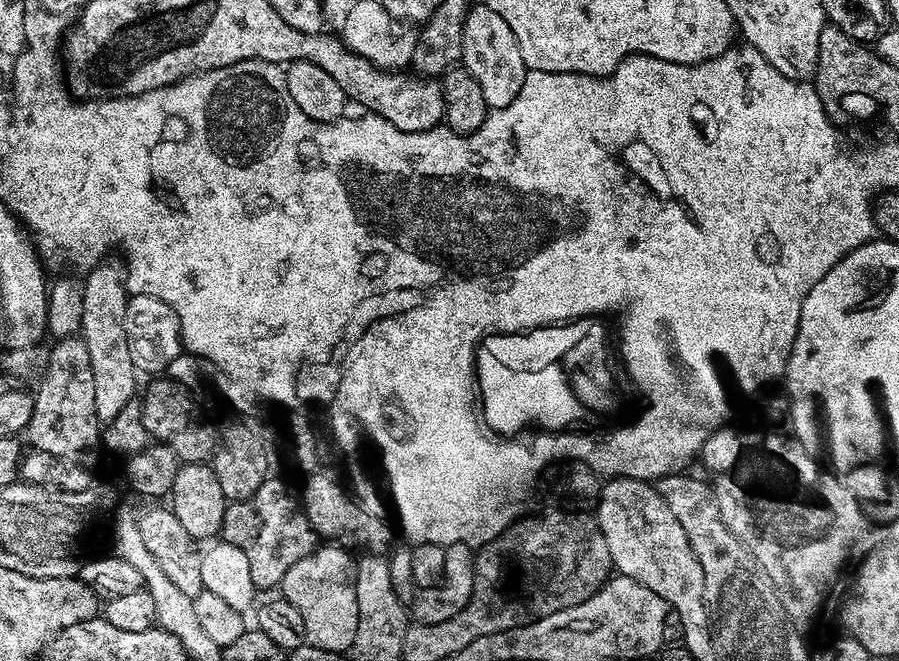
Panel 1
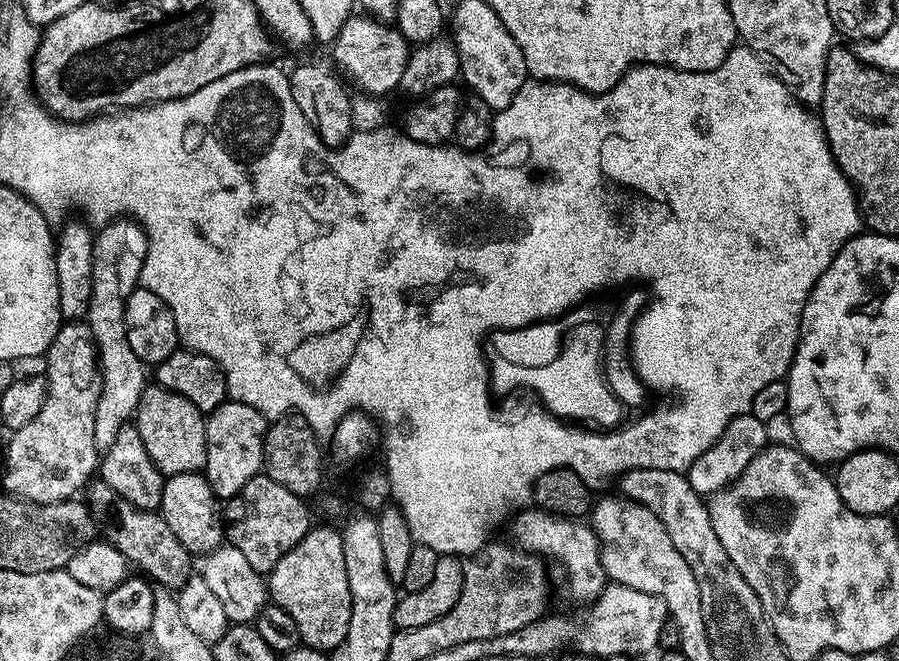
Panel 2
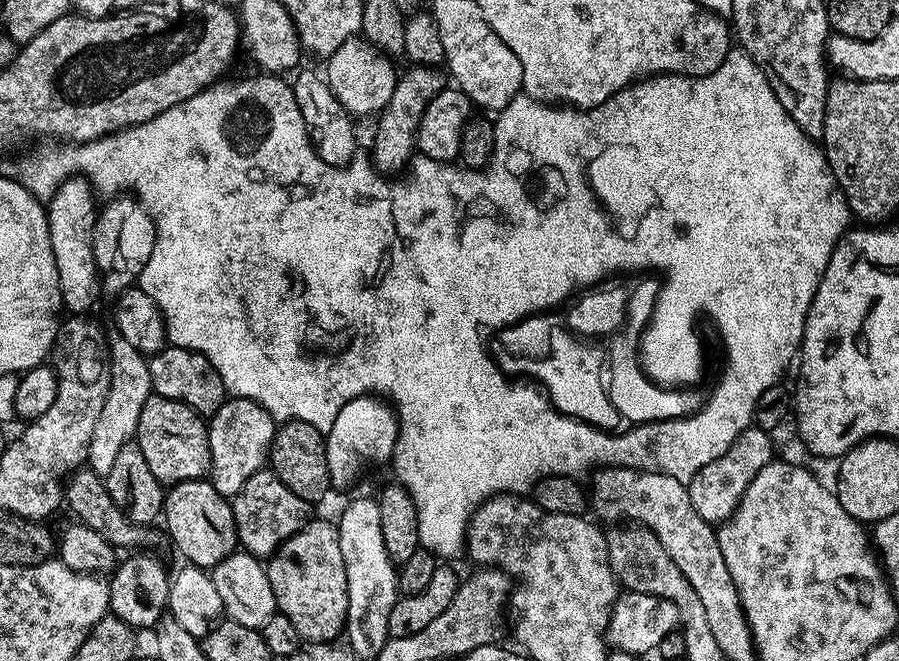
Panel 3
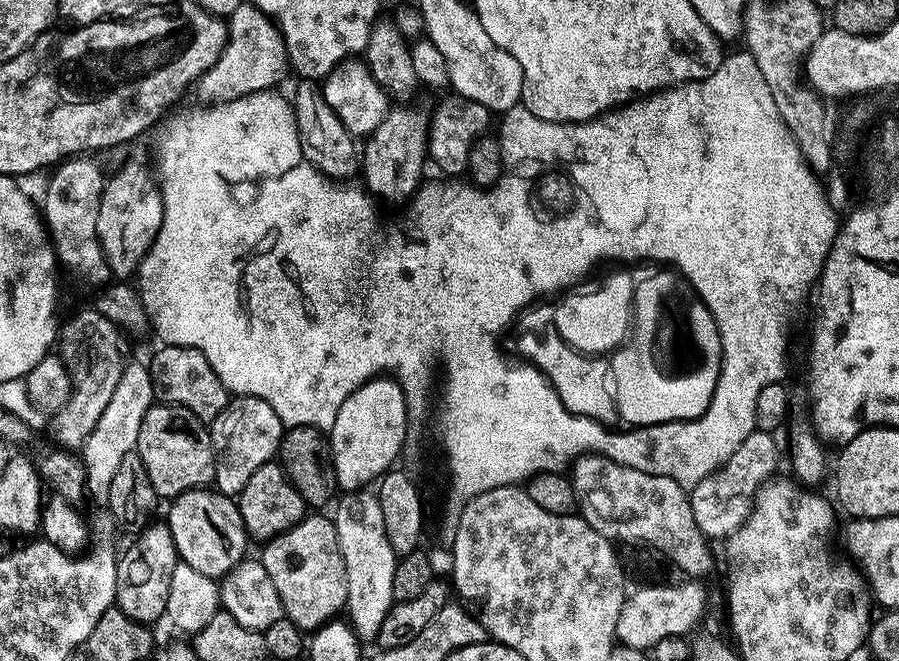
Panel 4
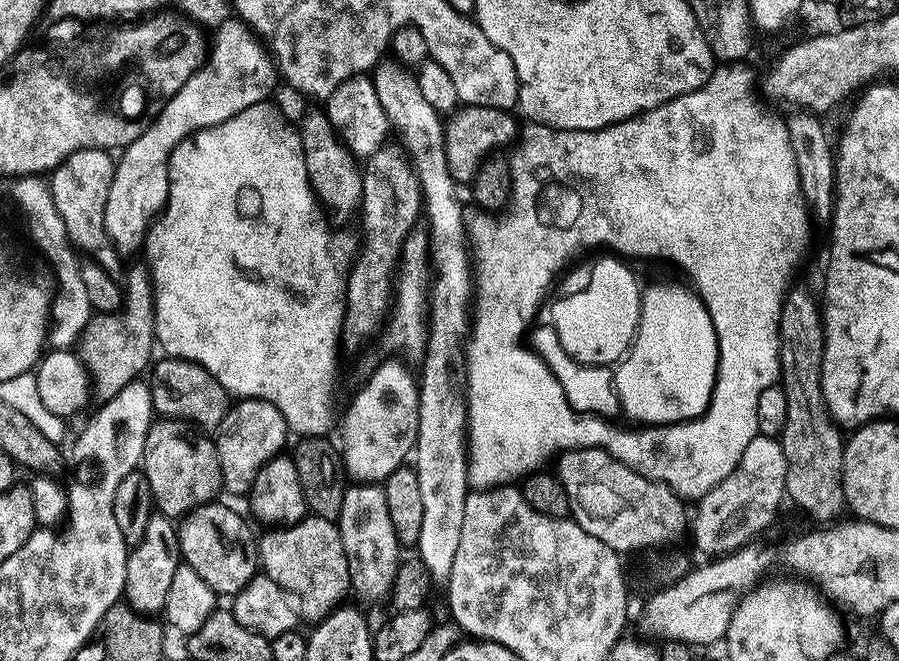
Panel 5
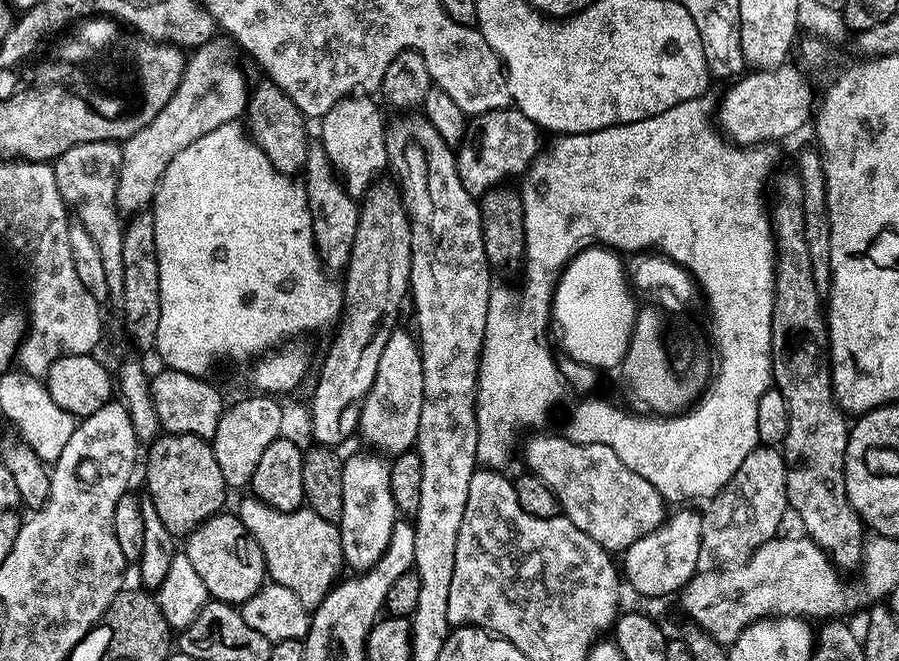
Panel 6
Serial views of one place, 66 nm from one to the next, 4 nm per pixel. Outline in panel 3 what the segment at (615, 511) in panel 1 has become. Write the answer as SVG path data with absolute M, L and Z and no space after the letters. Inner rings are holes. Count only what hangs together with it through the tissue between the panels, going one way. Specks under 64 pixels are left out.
M628 522L625 528L607 529L607 552L609 565L617 581L629 592L641 592L674 602L679 612L683 633L705 635L710 628L702 600L690 586L686 574L667 552L666 546L657 538L651 528L639 523Z

